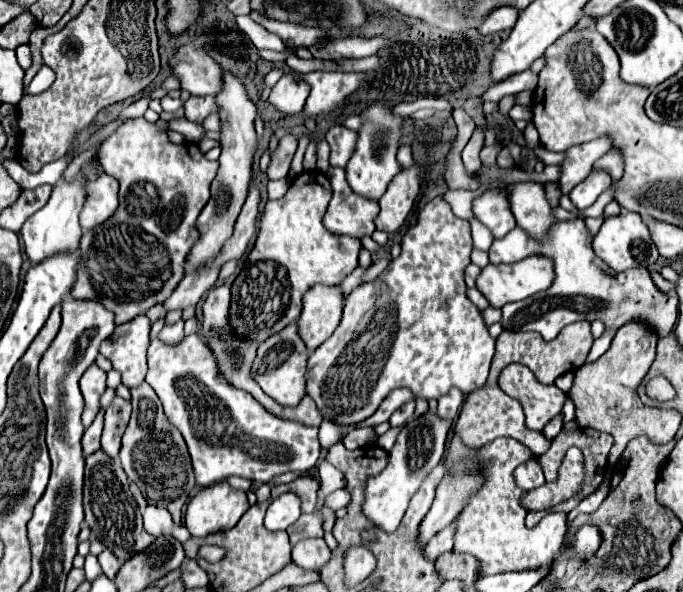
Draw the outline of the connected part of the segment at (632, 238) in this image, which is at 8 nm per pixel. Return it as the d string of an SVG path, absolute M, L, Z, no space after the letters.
M621 212L619 216L605 218L599 234L593 238L593 250L609 268L613 268L617 272L629 270L633 266L635 268L649 268L659 258L659 252L649 236L647 226L643 224L641 216L633 214L633 212Z

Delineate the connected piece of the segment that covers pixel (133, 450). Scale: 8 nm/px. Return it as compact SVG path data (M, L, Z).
M147 382L131 388L131 404L133 412L129 426L123 434L123 448L119 452L121 466L129 480L139 486L149 504L153 502L155 506L167 508L173 516L173 522L181 524L181 508L185 506L191 490L195 488L191 458L185 440L165 418L161 402Z

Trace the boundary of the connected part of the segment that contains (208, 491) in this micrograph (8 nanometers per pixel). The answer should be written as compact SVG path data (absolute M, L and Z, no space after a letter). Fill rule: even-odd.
M225 482L203 488L191 498L185 512L185 528L191 536L209 536L231 530L247 512L249 502L245 492L231 490Z

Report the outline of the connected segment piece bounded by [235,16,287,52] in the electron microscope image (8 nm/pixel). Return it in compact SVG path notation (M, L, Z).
M237 16L237 26L239 31L249 36L251 42L257 46L257 48L269 48L269 50L277 50L277 52L285 52L285 44L283 40L277 36L277 34L271 34L267 32L263 26L259 26L257 22L253 22L249 16Z

